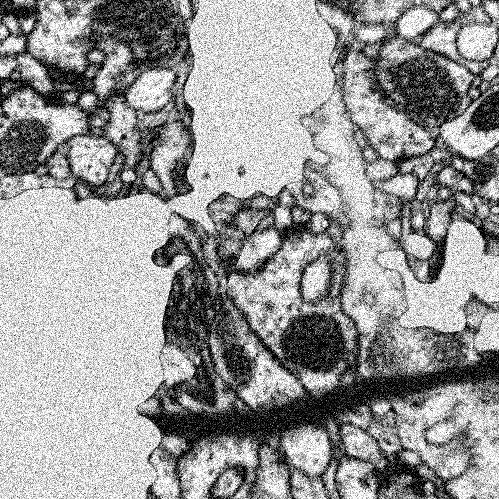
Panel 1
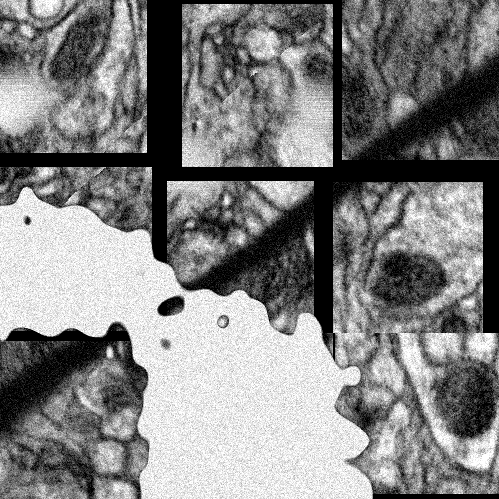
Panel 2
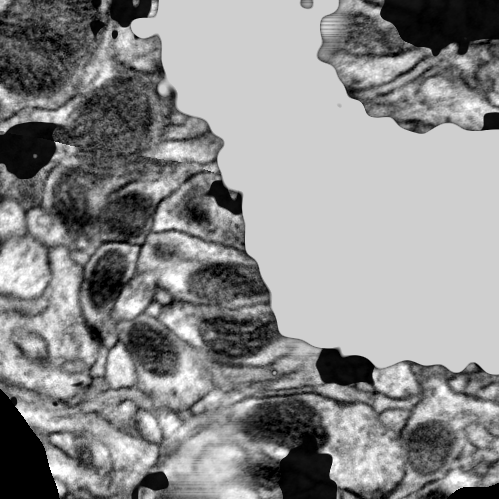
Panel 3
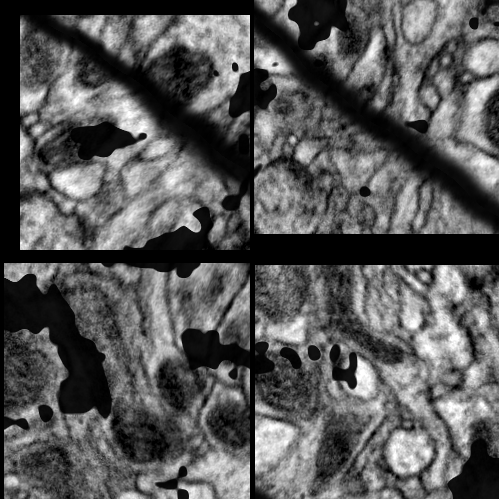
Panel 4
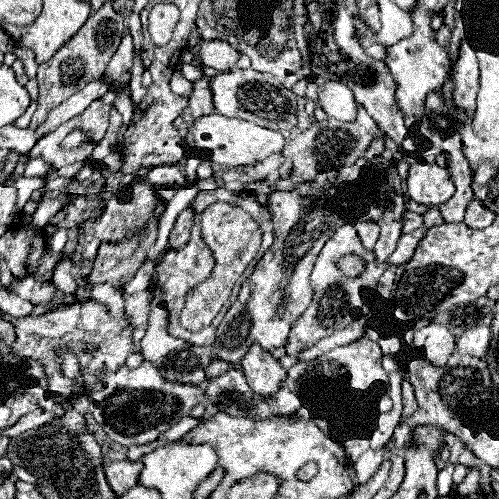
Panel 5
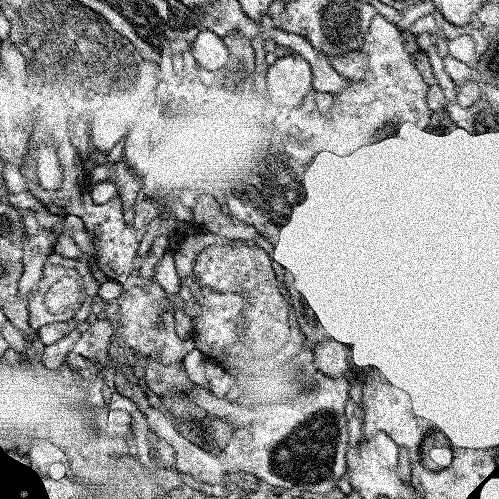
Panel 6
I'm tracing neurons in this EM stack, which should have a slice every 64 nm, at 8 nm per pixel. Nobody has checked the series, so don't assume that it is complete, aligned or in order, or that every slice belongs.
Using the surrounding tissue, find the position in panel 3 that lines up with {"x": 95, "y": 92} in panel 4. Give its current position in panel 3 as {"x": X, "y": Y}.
{"x": 196, "y": 343}

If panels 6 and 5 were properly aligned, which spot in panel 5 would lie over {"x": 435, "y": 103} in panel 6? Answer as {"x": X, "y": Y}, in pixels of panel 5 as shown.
{"x": 495, "y": 292}

